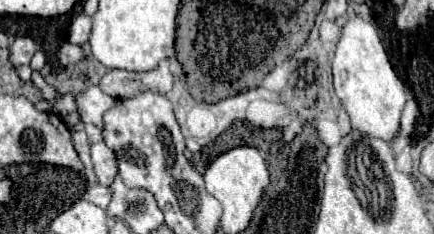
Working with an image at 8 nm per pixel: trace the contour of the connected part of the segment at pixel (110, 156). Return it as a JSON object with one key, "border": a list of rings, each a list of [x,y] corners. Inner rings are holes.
{"border":[[[105,142],[91,146],[91,162],[97,176],[97,182],[103,186],[111,186],[113,178],[117,176],[117,160],[113,150],[105,146]]]}

